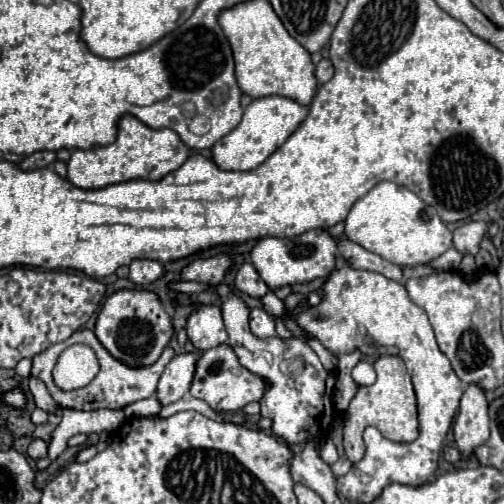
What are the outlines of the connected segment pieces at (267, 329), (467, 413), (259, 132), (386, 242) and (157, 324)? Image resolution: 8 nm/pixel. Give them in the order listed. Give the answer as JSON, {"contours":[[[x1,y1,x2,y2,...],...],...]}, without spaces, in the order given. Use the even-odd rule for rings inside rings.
{"contours":[[[252,308,250,310,250,330,258,338,276,336,274,318,268,312,264,312,264,308]],[[468,386,464,390,452,430,462,460,468,460,474,454,474,450,488,440,488,402,478,386]],[[264,96,250,102,244,110,240,124,212,146,212,158,222,170,252,170,258,168,274,150,278,150,286,138,302,124,308,114,308,106,298,104,286,96]],[[394,182,376,184,352,206,344,224,346,236,352,242,398,266,426,264,452,248,452,232,440,220,436,208,424,204,414,192]],[[118,290,112,296,108,296,104,306,100,308,94,334,114,358,122,360,132,368,138,368,150,366,160,358,162,350,168,346,174,334,174,328,170,316,164,310,164,304,154,292]]]}

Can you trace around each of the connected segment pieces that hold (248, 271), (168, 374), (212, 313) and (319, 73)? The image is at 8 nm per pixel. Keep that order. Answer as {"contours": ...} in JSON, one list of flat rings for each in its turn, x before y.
{"contours":[[[244,262,238,272,234,274,234,288,238,288,242,294,248,294,252,298,262,298,270,288,260,280,256,268,250,262]],[[182,352,168,362,156,390,164,406,180,400,190,390,196,372,196,360,198,360,198,352]],[[200,304,196,306,186,322,188,338,192,340,194,348,204,352,212,346,220,346,226,342,226,328,222,322,220,306,214,304]],[[320,60,320,62,316,64,314,76,316,76,318,84,326,84,326,82,332,78,332,74,334,74,334,70,332,70,332,62,330,62,330,60]]]}

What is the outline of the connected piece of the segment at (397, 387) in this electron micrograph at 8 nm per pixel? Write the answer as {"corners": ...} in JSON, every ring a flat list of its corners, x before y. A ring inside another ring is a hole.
{"corners":[[380,356,374,362,374,370,378,374,372,386,360,386,346,410,344,418,344,452,350,462,358,462,364,452,362,432,366,426,376,426,380,434,394,442,412,442,418,436,418,414,416,414,416,396,410,382,410,374,406,372,404,360,398,356]]}

